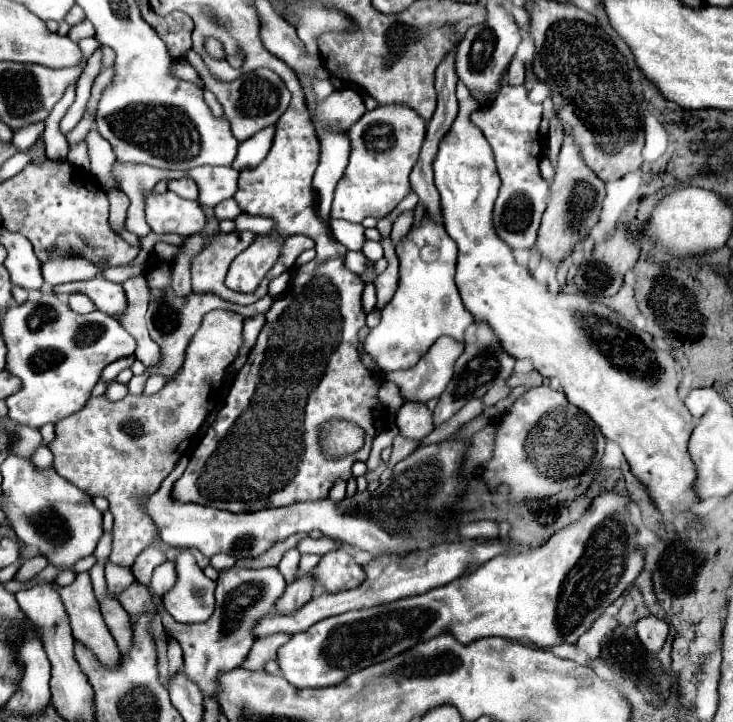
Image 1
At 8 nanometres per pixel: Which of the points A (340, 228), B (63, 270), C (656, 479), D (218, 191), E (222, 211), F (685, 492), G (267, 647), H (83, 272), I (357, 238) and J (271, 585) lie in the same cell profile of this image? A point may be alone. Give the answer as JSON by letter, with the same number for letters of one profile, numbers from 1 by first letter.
{"A":1,"B":2,"C":3,"D":4,"E":5,"F":3,"G":6,"H":2,"I":1,"J":7}

